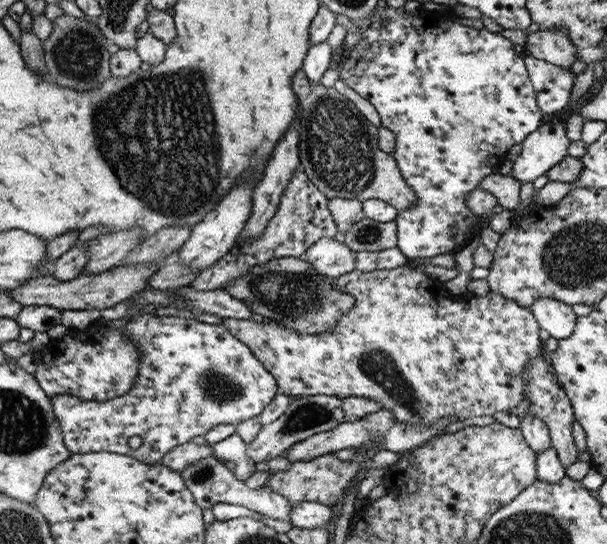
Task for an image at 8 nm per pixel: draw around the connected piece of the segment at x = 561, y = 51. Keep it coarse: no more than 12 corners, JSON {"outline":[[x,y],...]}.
{"outline":[[567,30],[527,36],[525,53],[564,69],[577,60]]}

